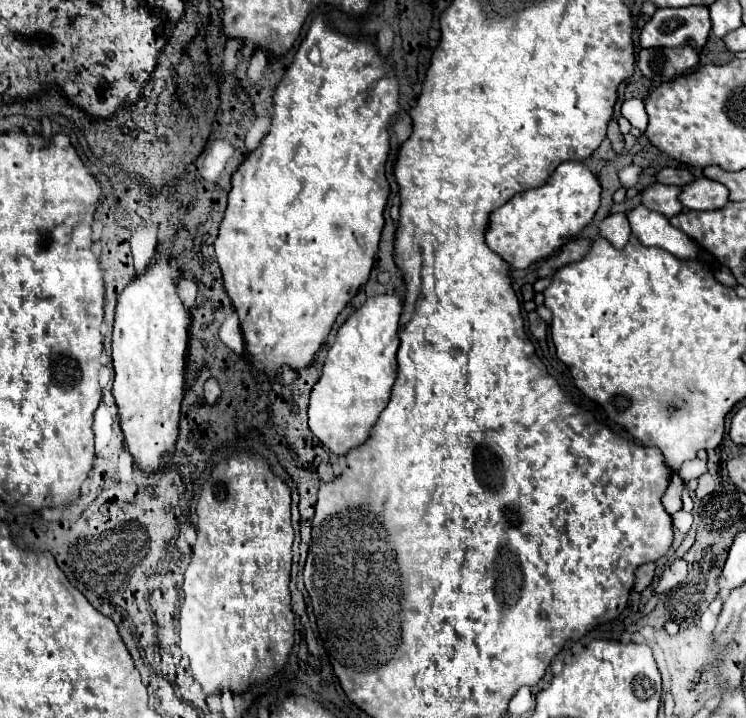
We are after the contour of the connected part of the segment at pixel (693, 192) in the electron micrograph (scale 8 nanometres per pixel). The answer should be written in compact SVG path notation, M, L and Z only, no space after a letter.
M699 176L681 188L679 200L689 210L715 210L729 202L729 190L715 180Z

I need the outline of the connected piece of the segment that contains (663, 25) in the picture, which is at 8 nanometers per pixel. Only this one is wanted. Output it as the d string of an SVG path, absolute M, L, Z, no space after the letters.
M707 6L657 8L651 20L643 26L639 44L641 48L683 46L683 44L701 48L707 42L709 30L711 22Z

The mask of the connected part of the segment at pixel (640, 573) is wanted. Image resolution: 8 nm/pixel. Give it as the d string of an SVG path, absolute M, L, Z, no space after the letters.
M647 562L635 570L635 582L633 582L635 592L643 592L651 584L653 570L655 570L655 562Z

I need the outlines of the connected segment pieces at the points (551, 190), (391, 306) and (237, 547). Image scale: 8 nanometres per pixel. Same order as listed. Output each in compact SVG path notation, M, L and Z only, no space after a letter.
M563 162L547 184L513 196L489 216L485 242L511 268L523 270L541 258L549 258L569 238L577 236L593 220L599 208L599 194L599 180L583 162Z
M383 294L377 298L369 298L359 310L355 310L347 322L339 328L335 336L335 344L329 348L323 372L319 382L313 386L309 400L309 430L313 436L333 454L345 456L349 450L361 446L375 426L381 410L387 406L391 396L391 386L397 378L397 348L399 348L399 314L403 310L403 302L395 294Z
M249 454L233 456L213 468L213 474L201 488L201 498L197 504L197 542L193 546L191 564L185 572L185 598L181 606L181 618L179 618L179 636L181 636L181 650L187 654L191 662L191 674L193 678L203 686L203 692L207 696L231 692L231 694L245 694L251 684L263 684L265 680L273 678L279 668L285 666L289 660L289 652L293 648L293 634L295 634L295 618L289 604L289 572L291 572L291 546L293 546L293 528L291 528L291 492L285 482L281 482L277 476L271 474L265 460Z

